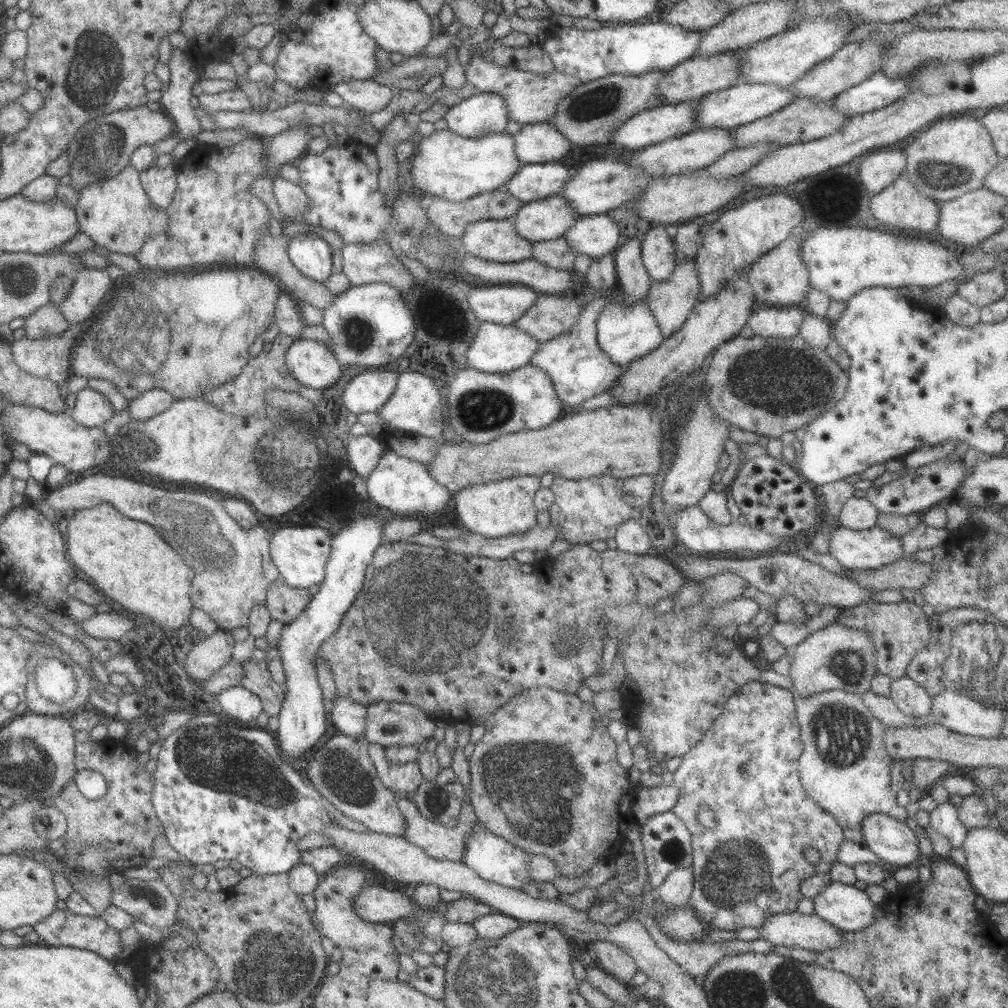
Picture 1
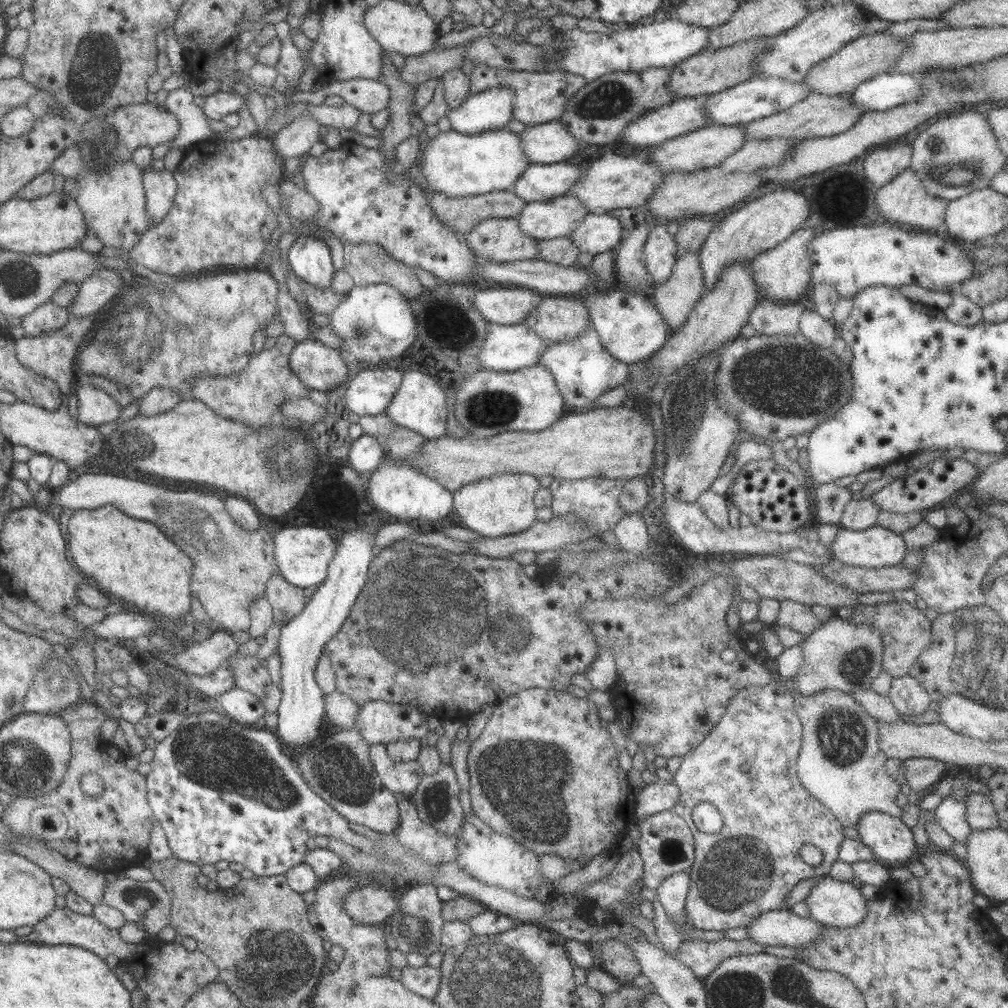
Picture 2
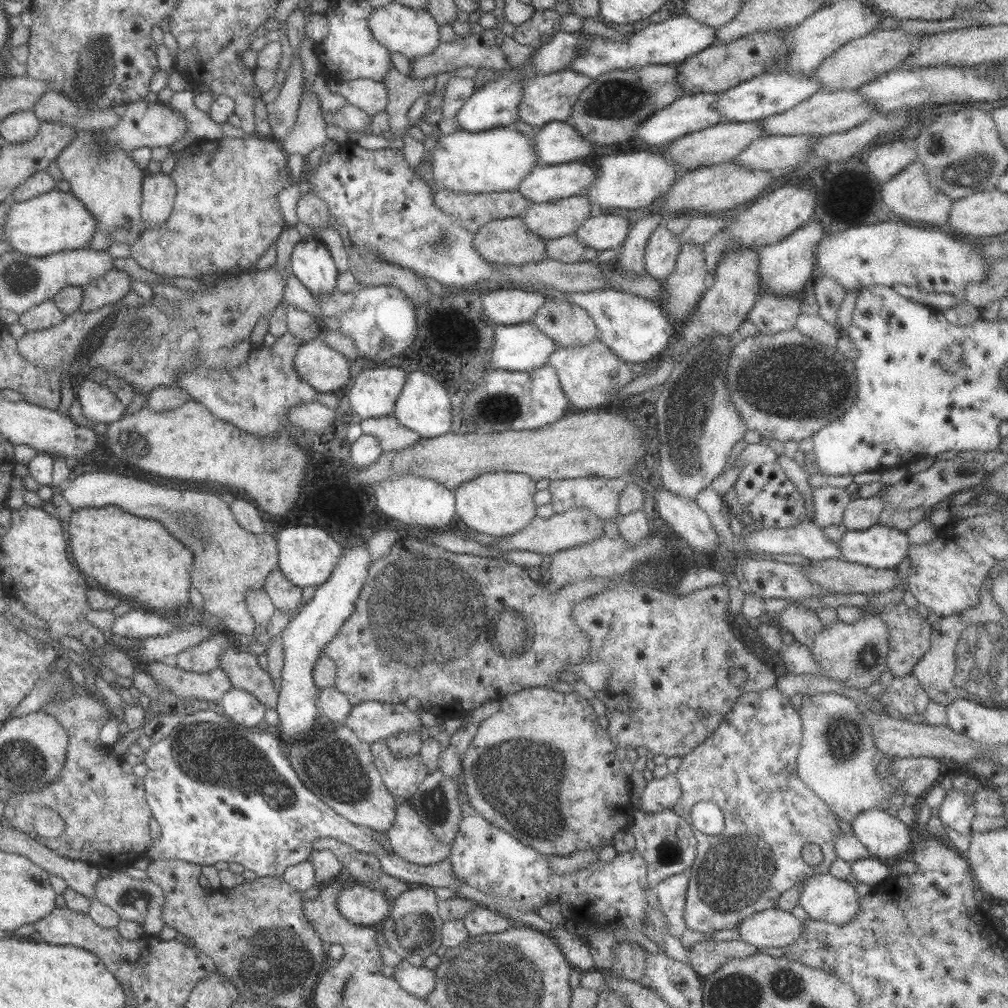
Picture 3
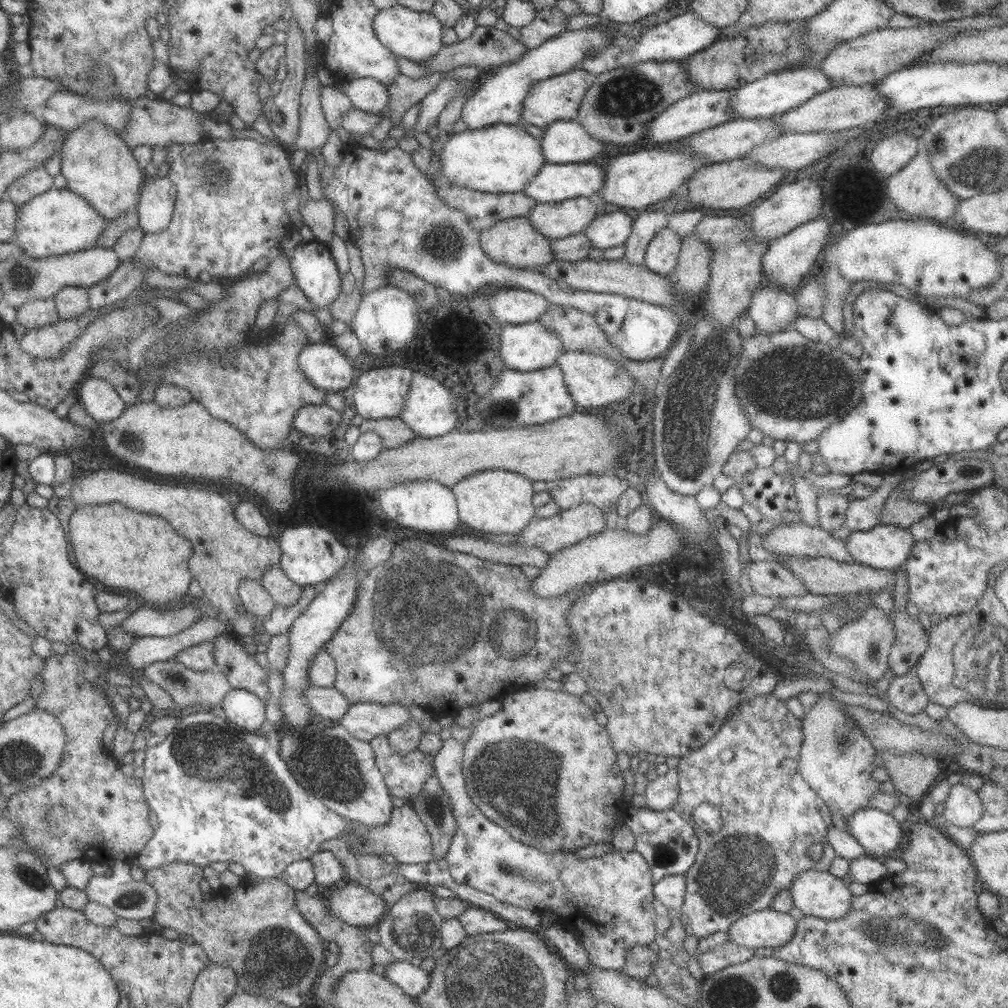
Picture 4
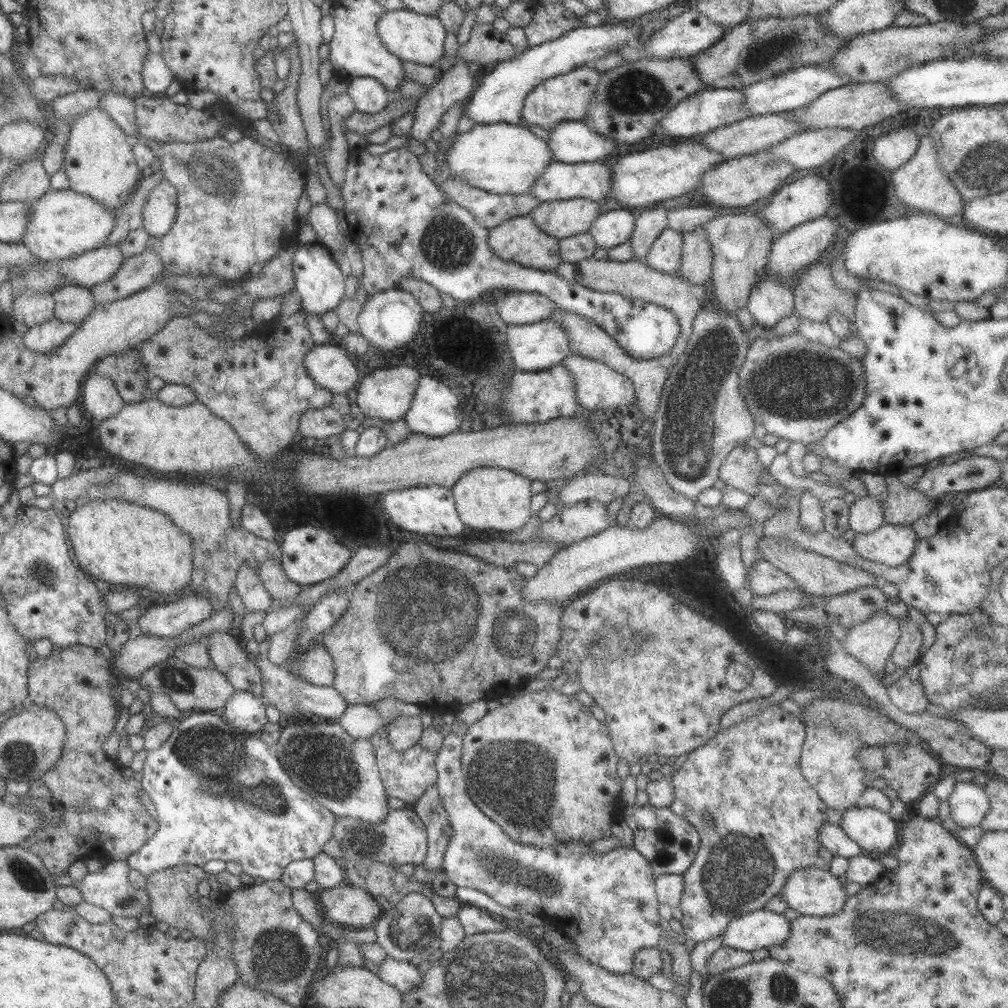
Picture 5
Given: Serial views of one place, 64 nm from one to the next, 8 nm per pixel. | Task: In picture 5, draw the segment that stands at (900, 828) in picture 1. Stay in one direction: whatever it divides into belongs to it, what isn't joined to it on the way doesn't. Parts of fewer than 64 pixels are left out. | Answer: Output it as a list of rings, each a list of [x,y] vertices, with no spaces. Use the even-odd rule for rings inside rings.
[[[858,805],[841,812],[838,825],[851,840],[874,855],[887,854],[898,844],[895,820],[871,807]]]

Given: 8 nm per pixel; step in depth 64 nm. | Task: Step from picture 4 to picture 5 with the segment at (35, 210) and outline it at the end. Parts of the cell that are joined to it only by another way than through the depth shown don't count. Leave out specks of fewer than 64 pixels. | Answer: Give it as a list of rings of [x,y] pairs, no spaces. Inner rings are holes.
[[[47,189],[29,207],[27,227],[20,243],[37,260],[57,261],[68,260],[99,248],[106,243],[107,236],[115,225],[117,211],[103,208],[99,202],[87,195],[79,194],[71,189]]]

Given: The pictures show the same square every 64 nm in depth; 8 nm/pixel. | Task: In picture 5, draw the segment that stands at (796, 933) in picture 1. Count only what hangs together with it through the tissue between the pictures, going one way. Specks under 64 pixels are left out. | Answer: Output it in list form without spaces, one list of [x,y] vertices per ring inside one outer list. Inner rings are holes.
[[[765,908],[746,912],[730,920],[721,938],[721,946],[753,952],[771,944],[782,944],[789,936],[789,920]]]

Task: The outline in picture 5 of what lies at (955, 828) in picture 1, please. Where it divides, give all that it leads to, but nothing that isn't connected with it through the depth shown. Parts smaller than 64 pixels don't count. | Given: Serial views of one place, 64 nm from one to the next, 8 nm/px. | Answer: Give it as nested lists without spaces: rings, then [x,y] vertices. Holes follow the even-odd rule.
[[[956,782],[948,798],[949,816],[957,826],[971,828],[978,826],[989,811],[989,798],[985,786],[969,782]]]

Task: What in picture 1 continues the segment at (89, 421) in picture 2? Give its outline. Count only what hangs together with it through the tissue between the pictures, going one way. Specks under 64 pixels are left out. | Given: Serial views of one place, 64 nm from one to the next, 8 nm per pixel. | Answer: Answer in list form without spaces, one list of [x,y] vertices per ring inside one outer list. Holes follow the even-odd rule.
[[[86,387],[76,393],[75,403],[67,413],[77,424],[91,428],[101,427],[115,414],[115,410],[107,398]]]

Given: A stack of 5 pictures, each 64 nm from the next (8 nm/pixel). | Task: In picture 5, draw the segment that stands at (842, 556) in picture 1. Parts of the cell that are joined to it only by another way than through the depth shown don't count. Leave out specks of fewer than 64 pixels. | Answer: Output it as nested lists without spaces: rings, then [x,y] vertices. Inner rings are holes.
[[[885,524],[869,534],[855,533],[851,548],[863,560],[885,566],[906,563],[915,550],[918,538],[911,525]]]

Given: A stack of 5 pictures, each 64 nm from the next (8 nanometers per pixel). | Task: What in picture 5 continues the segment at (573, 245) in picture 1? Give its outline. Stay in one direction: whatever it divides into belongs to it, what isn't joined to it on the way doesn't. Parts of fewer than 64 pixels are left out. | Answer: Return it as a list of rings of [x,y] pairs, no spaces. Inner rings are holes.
[[[603,208],[587,229],[598,248],[611,249],[629,241],[635,224],[636,210]]]

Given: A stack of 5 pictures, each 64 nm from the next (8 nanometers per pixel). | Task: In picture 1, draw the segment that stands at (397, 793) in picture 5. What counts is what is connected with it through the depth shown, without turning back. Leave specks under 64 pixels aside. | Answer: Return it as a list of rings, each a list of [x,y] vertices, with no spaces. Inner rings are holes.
[[[369,743],[368,757],[376,768],[383,786],[393,793],[406,792],[410,796],[423,780],[416,761],[389,764],[385,760],[385,747],[380,744]]]

